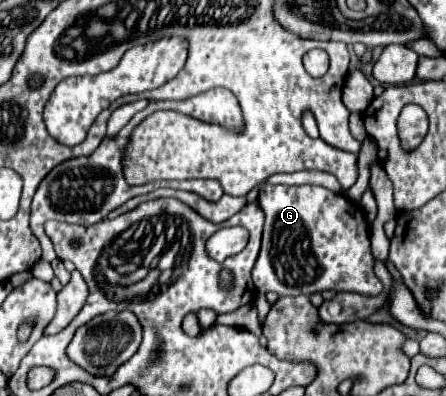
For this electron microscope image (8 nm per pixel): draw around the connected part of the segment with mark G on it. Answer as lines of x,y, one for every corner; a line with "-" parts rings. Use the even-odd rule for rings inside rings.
262,185
258,203
266,215
262,249
252,269
252,281
258,293
274,291
278,295
312,295
324,289
334,289
356,291
372,297
382,291
382,283
374,275
375,259
370,251
368,223
360,205
318,185

